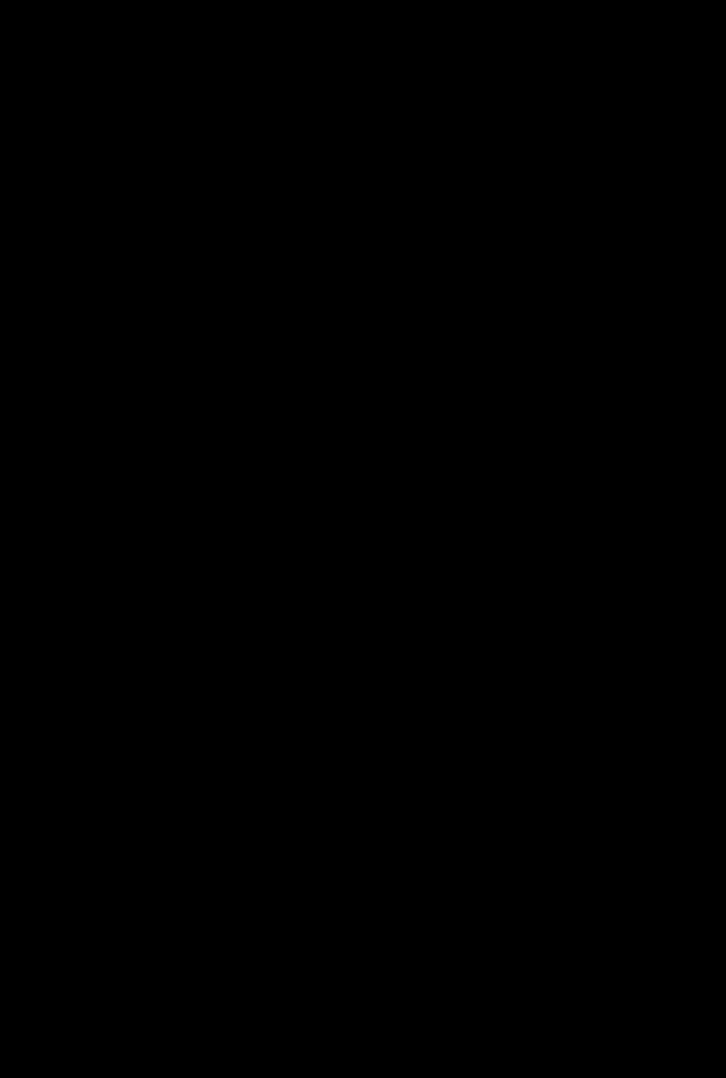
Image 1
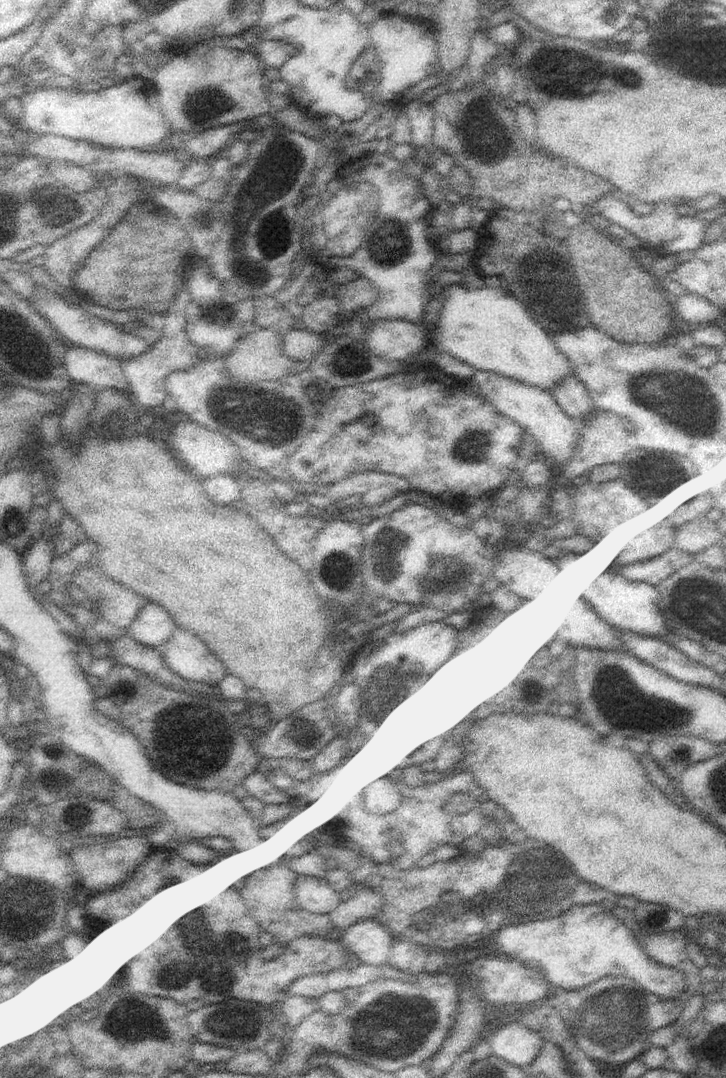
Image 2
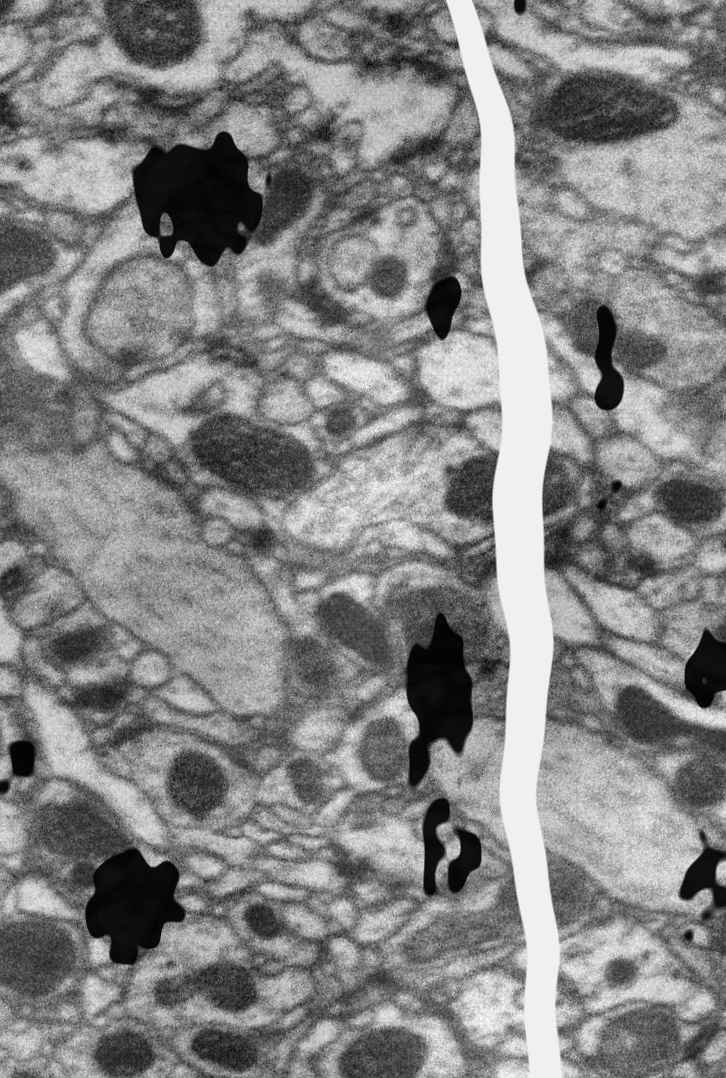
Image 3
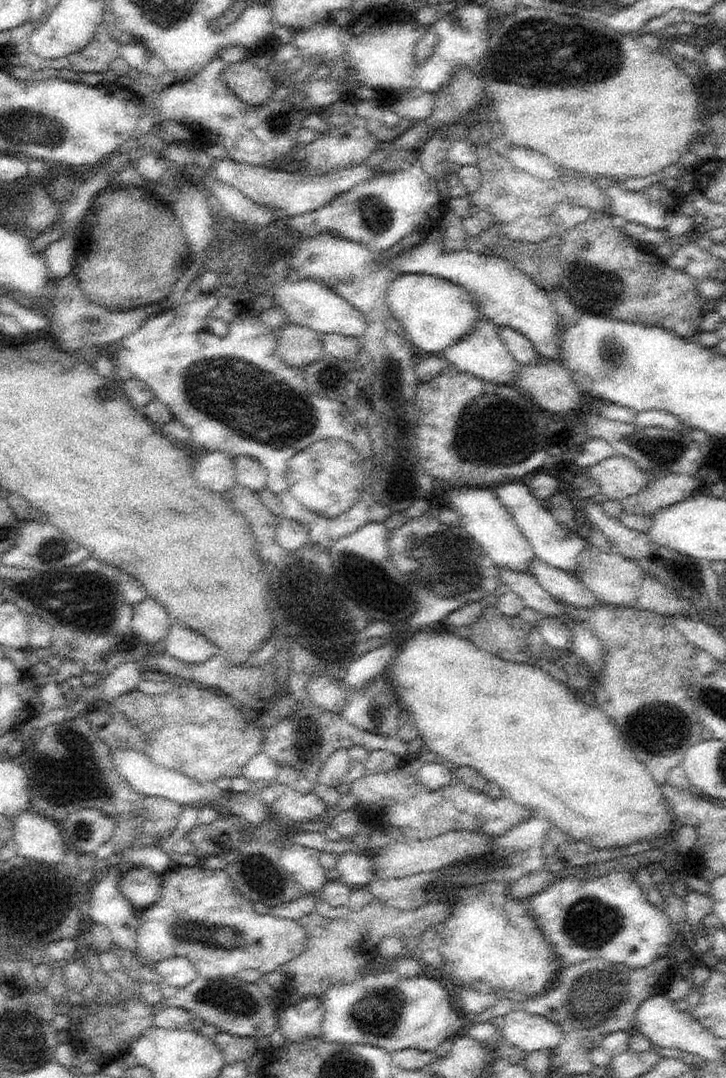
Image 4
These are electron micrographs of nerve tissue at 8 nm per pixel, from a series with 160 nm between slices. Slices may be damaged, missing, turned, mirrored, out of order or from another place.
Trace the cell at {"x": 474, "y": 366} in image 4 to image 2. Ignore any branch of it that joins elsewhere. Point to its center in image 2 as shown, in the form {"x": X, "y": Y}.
{"x": 552, "y": 429}

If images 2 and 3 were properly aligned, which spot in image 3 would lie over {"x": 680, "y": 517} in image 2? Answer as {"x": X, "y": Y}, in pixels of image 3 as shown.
{"x": 703, "y": 542}

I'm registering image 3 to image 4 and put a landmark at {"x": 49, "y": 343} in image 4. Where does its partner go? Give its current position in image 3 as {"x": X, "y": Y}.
{"x": 60, "y": 392}

